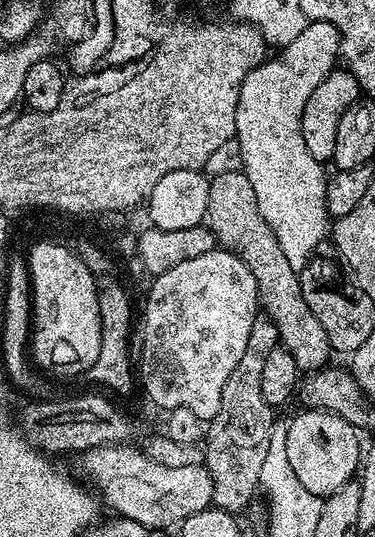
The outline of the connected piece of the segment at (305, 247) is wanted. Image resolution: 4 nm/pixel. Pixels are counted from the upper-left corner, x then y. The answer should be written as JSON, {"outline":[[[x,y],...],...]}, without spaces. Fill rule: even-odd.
{"outline":[[[311,20],[290,45],[279,48],[276,56],[265,58],[242,81],[242,89],[238,93],[238,109],[236,110],[236,137],[240,143],[240,159],[242,170],[250,185],[254,185],[254,197],[258,197],[258,209],[262,217],[266,217],[266,225],[278,237],[278,246],[290,261],[290,266],[297,273],[307,265],[308,260],[317,254],[316,246],[325,242],[330,231],[330,216],[326,209],[326,189],[329,176],[324,175],[325,164],[319,163],[306,149],[306,141],[302,141],[302,109],[306,109],[306,101],[310,101],[310,93],[322,85],[322,81],[337,66],[340,55],[340,34],[330,21]]]}

